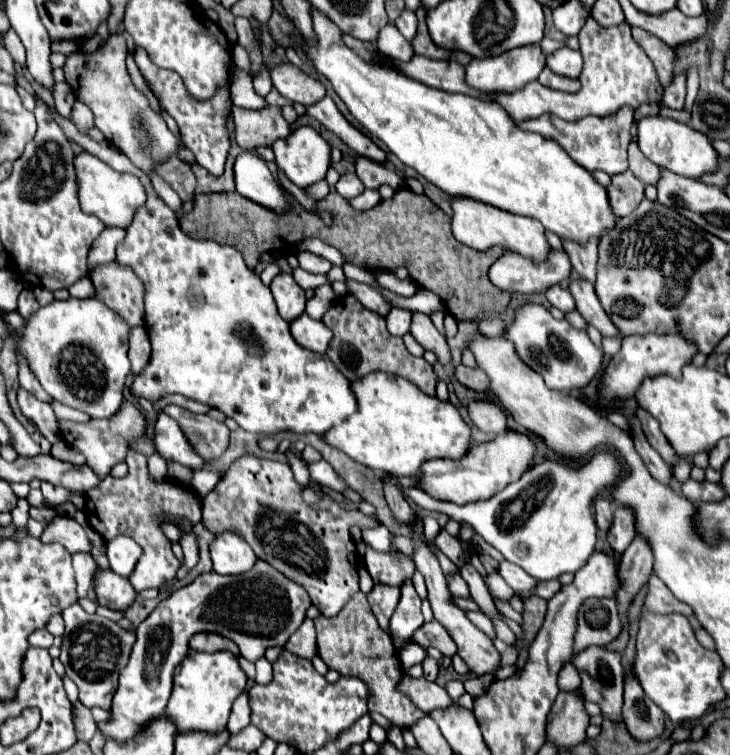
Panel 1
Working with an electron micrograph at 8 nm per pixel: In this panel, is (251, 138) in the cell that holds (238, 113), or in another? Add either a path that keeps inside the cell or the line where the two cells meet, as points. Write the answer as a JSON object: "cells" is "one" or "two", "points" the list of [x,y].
{"cells":"one","points":[[252,124]]}

